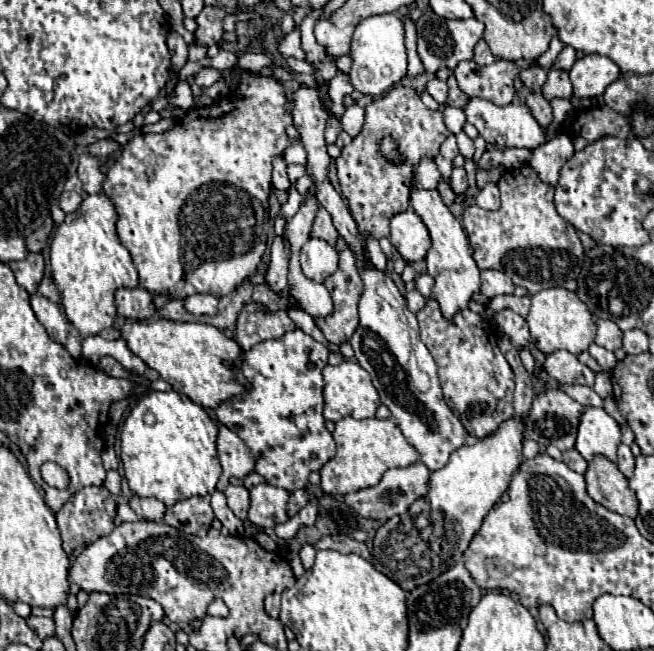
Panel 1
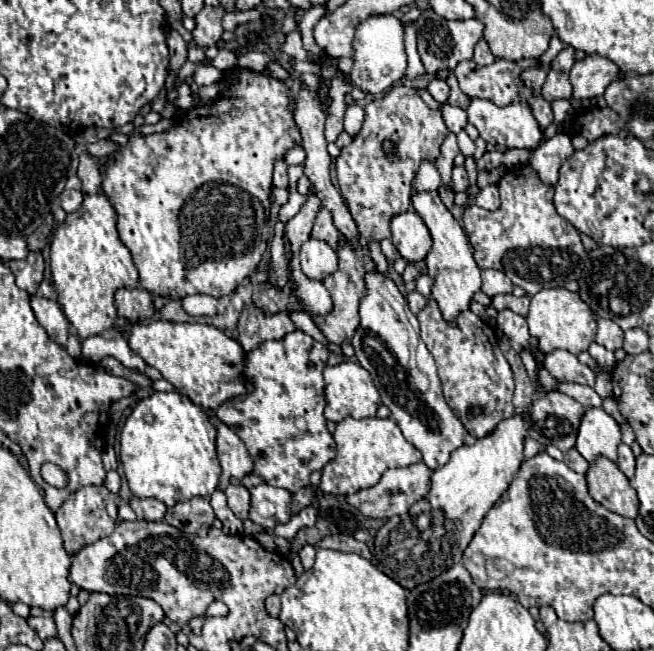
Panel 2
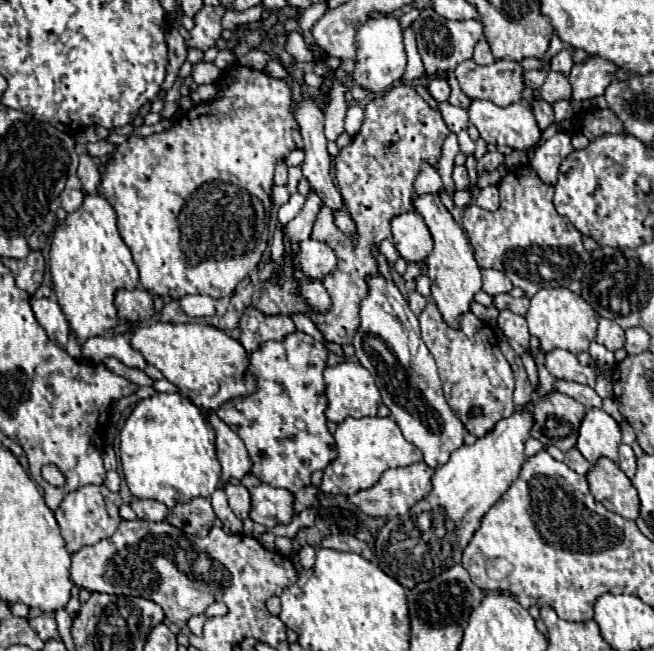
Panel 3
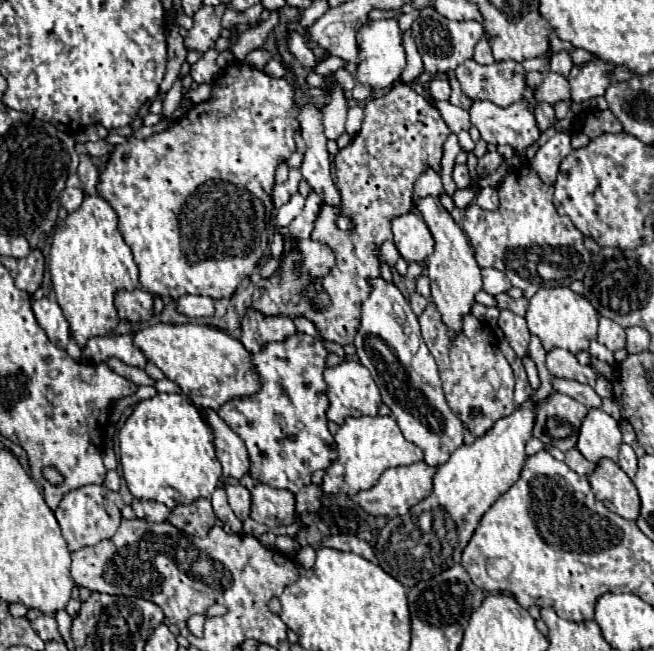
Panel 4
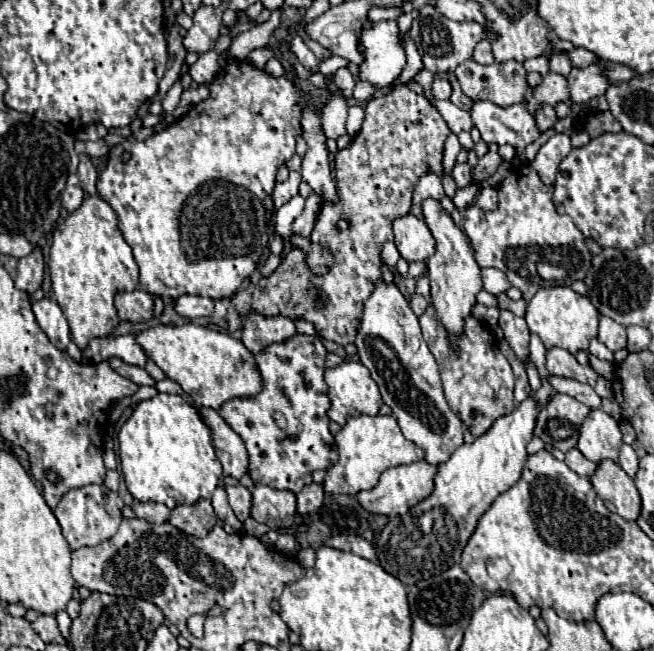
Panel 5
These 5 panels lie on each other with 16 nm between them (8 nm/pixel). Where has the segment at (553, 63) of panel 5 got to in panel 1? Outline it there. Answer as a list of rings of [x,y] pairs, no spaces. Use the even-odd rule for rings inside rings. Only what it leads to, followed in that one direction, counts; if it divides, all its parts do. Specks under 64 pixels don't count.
[[[564,46],[564,50],[556,58],[554,68],[560,68],[560,70],[566,70],[568,72],[574,62],[576,62],[576,50],[572,46]]]

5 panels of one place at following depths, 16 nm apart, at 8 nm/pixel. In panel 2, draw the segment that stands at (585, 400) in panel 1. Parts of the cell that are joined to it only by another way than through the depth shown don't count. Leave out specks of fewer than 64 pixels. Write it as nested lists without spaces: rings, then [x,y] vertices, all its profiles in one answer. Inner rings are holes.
[[[558,382],[558,390],[562,390],[564,394],[568,394],[570,398],[574,398],[576,402],[580,402],[586,408],[590,408],[590,406],[602,406],[602,398],[590,386]]]

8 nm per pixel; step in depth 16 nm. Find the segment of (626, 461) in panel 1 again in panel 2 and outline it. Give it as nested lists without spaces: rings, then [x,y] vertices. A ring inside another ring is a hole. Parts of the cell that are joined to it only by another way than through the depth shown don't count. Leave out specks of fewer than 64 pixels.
[[[620,444],[620,446],[618,446],[618,468],[620,468],[628,478],[634,476],[634,454],[632,454],[630,446],[626,446],[626,444]]]

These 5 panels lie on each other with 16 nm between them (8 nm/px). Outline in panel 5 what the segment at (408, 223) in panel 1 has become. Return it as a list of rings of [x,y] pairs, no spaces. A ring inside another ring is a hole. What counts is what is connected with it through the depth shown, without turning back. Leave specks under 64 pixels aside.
[[[406,214],[392,224],[394,244],[406,262],[426,260],[434,252],[434,240],[424,220],[414,214]]]

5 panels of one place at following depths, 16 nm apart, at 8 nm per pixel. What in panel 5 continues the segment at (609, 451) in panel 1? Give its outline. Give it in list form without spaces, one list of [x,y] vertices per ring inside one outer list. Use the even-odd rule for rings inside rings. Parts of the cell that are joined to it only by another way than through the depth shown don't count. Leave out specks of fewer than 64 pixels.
[[[590,410],[588,418],[580,428],[578,450],[590,460],[600,462],[604,458],[618,460],[618,450],[622,444],[622,434],[618,422],[602,410]]]

